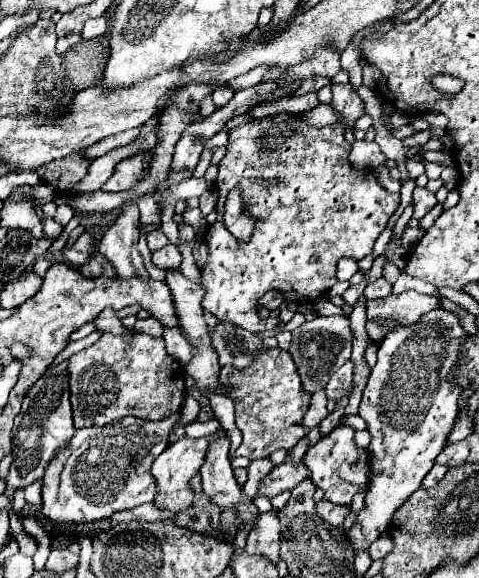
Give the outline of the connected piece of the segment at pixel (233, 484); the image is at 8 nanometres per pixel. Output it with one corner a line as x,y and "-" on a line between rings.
213,444
209,448
209,460
205,468
201,468
203,492
219,506
235,506
241,512
241,528
245,524
255,524
259,512
251,504
245,504
245,496
241,496
241,486
233,476
233,468
229,462
229,444

